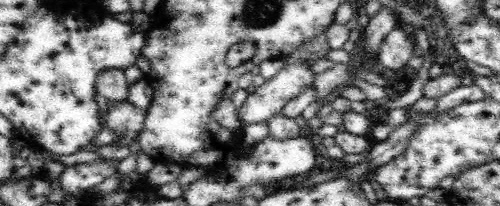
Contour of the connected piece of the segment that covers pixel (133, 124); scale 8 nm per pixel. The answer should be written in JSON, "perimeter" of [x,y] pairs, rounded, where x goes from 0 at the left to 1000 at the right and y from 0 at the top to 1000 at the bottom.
{"perimeter":[[[212,481],[212,539],[196,524],[192,578],[196,617],[220,636],[224,714],[254,718],[274,670],[284,602],[288,602],[290,529],[260,505],[254,481],[220,490]]]}

